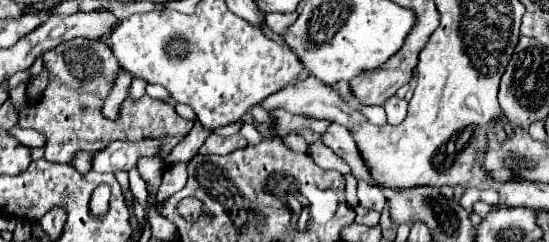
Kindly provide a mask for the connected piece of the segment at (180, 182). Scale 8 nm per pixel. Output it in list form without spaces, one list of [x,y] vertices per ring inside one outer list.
[[[174,164],[174,166],[166,166],[164,176],[162,176],[162,184],[158,188],[158,202],[170,198],[174,192],[182,190],[182,186],[186,186],[186,164]]]

